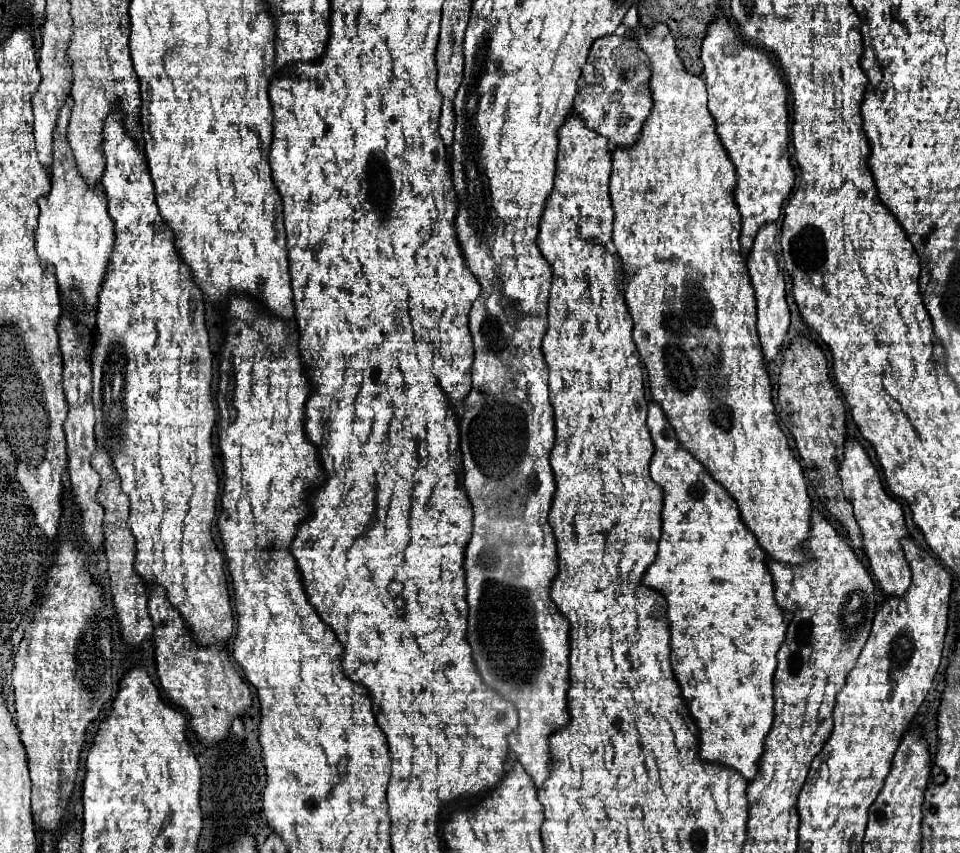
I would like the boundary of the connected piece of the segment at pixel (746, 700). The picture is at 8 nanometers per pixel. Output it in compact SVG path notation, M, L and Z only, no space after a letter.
M657 403L649 405L647 427L655 443L651 479L663 487L665 503L657 559L645 571L643 583L661 591L669 603L671 667L681 687L681 697L699 727L699 757L735 769L747 781L753 781L774 718L775 655L785 639L793 613L777 605L767 555L759 547L755 535L743 525L733 497L679 445L673 427Z

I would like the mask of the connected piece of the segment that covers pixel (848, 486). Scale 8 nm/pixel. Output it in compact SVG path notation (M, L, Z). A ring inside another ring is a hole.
M851 439L845 441L845 461L839 469L839 477L843 481L845 499L853 505L855 519L861 527L865 553L869 557L873 575L877 577L877 581L887 597L903 597L911 583L911 571L909 571L909 563L905 559L903 545L901 545L901 541L909 537L909 531L905 527L903 509L901 509L899 501L891 499L887 495L887 491L881 485L879 473L873 467L873 463L869 461L865 449Z

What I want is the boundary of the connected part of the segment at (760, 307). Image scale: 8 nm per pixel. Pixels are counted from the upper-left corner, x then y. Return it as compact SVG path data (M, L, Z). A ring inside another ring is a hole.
M775 223L759 229L753 249L749 253L749 259L747 259L751 285L755 289L755 299L757 299L757 331L759 331L765 361L777 359L777 355L783 349L787 329L789 329L789 307L787 307L787 299L785 299L785 279L783 279L783 271L779 267L775 233L777 233Z

